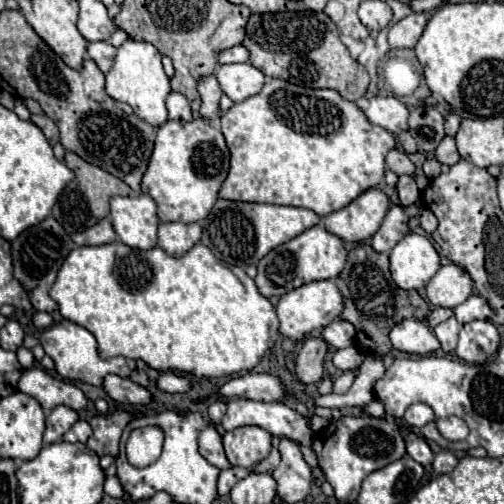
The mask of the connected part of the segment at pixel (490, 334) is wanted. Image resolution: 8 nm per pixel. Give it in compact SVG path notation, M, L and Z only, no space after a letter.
M474 320L462 326L456 354L464 362L482 364L496 354L498 344L500 344L500 334L496 326L490 320Z

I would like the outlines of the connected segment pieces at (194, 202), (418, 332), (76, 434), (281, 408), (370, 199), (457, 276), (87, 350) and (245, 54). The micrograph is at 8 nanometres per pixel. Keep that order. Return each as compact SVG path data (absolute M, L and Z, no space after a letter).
M204 118L192 122L168 120L158 128L154 152L142 178L142 192L154 198L162 222L200 222L210 214L228 170L230 152L218 128L210 126Z
M402 320L390 330L390 342L396 350L408 354L430 354L440 348L434 332L420 320Z
M78 420L66 434L64 434L64 442L86 442L88 440L88 436L90 436L90 432L92 432L92 428L90 428L90 424L86 422L86 420Z
M234 398L228 402L228 412L222 420L226 432L240 426L260 426L274 436L286 436L302 446L308 446L308 424L302 414L288 408L284 402L256 402Z
M372 188L360 194L346 208L324 218L324 228L344 242L364 242L378 232L388 212L388 198L382 190Z
M456 264L440 266L434 278L426 284L426 296L432 306L442 308L456 308L472 294L474 282L470 280L468 272Z
M62 320L60 324L56 326L50 326L48 330L44 330L40 334L40 344L44 348L44 352L56 362L56 372L62 376L62 378L68 378L68 380L78 380L78 382L88 382L92 386L102 386L104 378L108 374L118 374L122 378L128 378L134 370L136 370L136 362L132 358L124 358L124 356L114 356L114 358L108 358L108 360L102 360L98 356L98 350L96 350L96 340L94 336L74 324L74 322L68 322L68 320Z
M234 46L234 48L228 48L224 50L220 56L218 56L218 62L220 64L232 64L232 62L248 62L250 60L250 52L246 46Z

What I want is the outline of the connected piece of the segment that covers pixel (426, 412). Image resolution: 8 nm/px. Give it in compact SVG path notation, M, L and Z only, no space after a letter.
M412 404L404 414L404 422L408 426L416 426L416 428L422 428L430 420L434 420L434 412L428 404Z

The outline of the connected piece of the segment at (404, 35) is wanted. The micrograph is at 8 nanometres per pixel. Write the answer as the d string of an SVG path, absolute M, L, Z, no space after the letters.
M414 12L414 14L406 16L404 20L396 22L388 34L390 48L414 48L414 44L418 42L418 38L424 32L426 22L428 22L428 18L422 12Z

